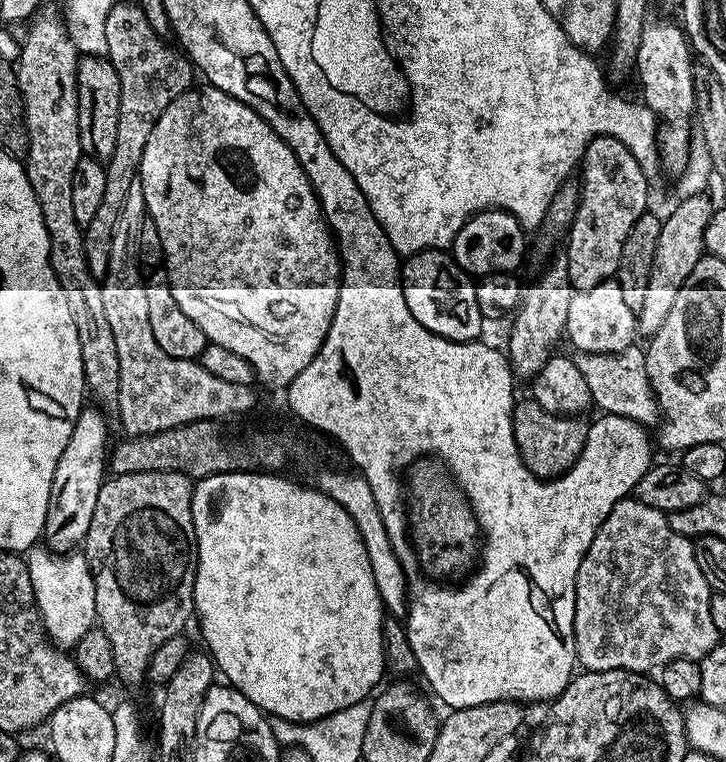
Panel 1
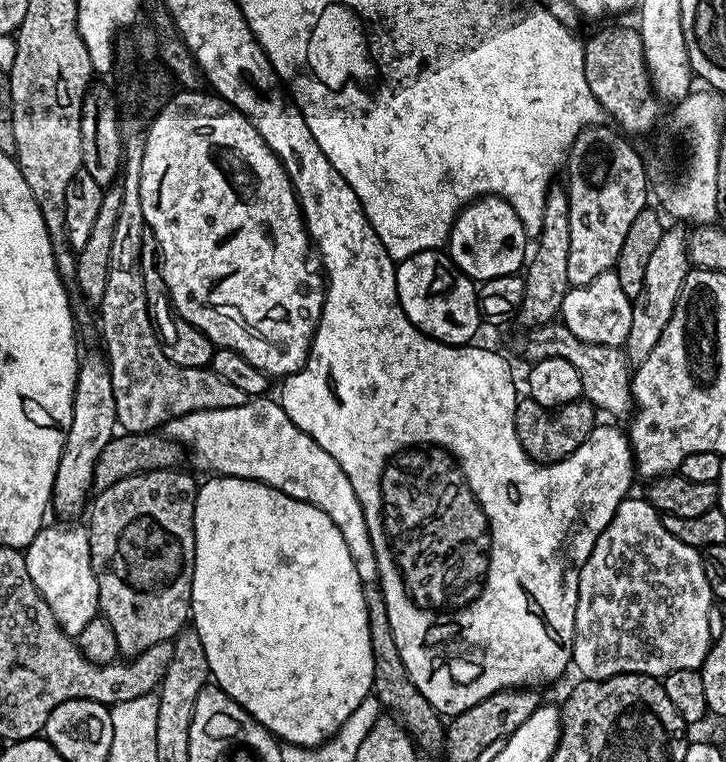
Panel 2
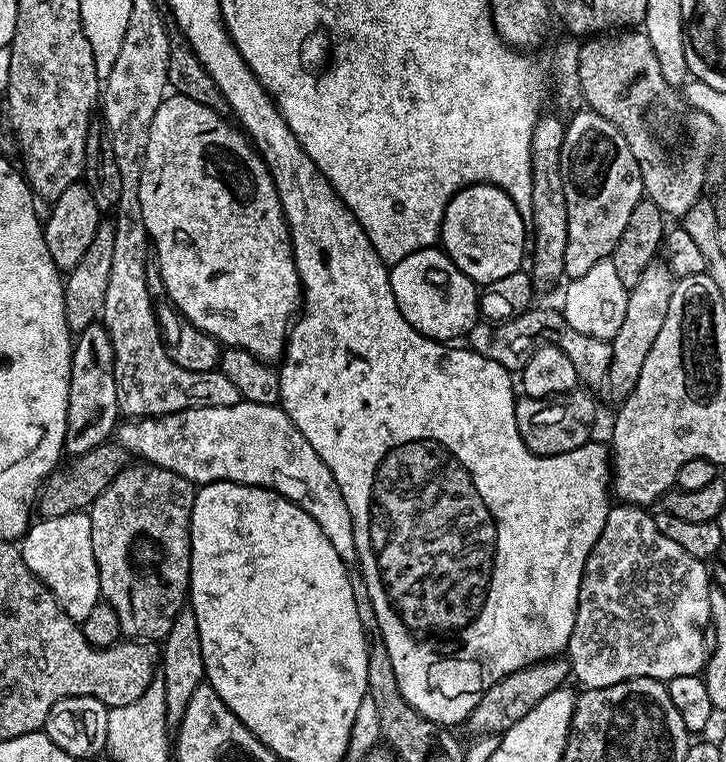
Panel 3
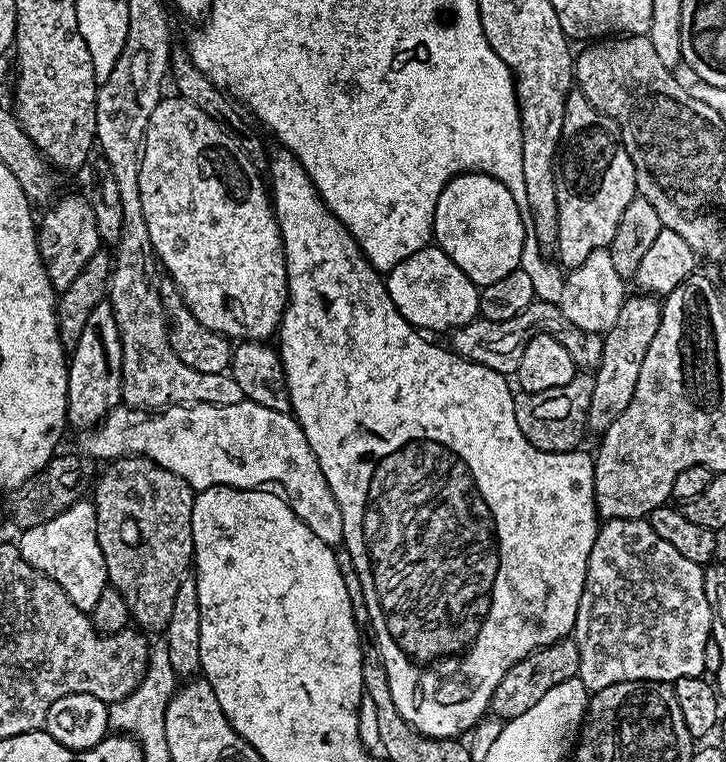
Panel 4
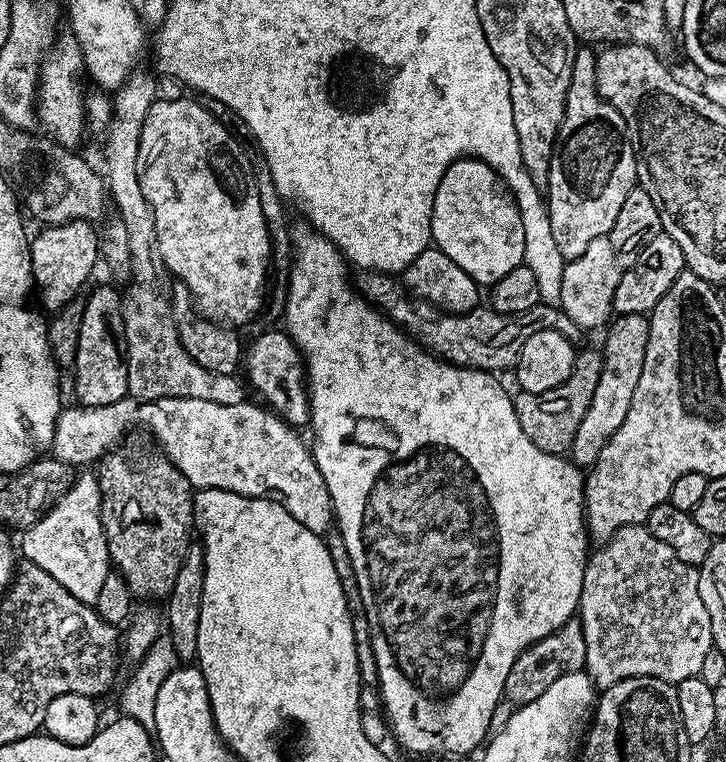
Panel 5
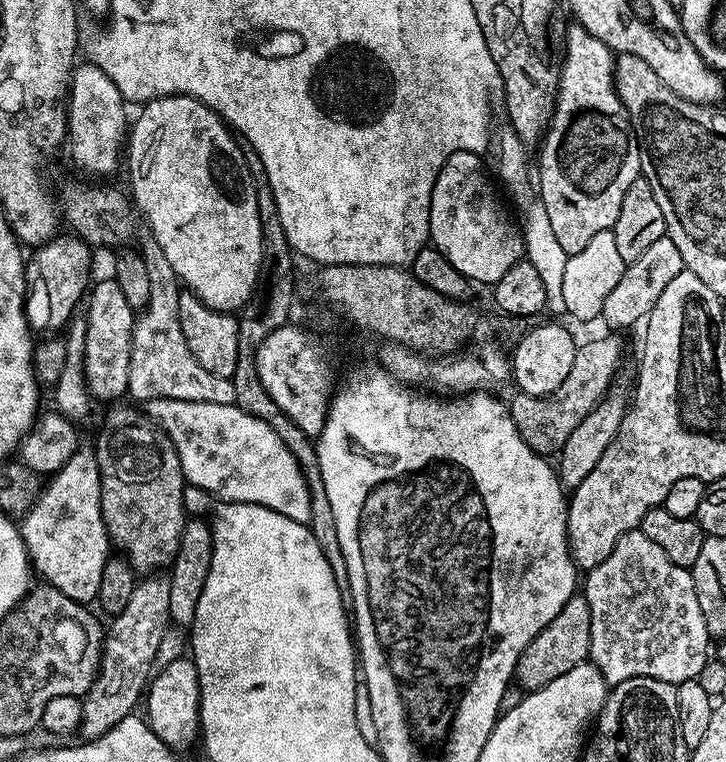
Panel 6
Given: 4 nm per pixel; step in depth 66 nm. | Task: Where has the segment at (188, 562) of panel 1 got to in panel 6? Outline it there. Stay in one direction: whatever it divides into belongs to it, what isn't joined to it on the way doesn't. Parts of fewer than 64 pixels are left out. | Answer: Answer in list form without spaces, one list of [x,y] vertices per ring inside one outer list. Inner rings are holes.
[[[131,403],[123,404],[109,407],[112,409],[105,414],[105,424],[101,426],[94,443],[100,471],[100,509],[109,541],[121,548],[117,549],[132,565],[132,571],[137,574],[156,574],[167,569],[178,554],[178,542],[186,523],[186,481],[170,438],[149,420],[147,412]]]

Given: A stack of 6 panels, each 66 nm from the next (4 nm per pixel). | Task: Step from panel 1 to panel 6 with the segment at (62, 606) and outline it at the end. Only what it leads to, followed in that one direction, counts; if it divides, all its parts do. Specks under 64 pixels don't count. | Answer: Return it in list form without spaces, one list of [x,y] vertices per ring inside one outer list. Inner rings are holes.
[[[88,448],[76,451],[49,479],[52,481],[43,485],[36,505],[19,525],[31,567],[39,575],[41,572],[47,583],[77,602],[96,600],[102,566],[110,555],[108,531],[100,509],[100,471],[95,451]]]

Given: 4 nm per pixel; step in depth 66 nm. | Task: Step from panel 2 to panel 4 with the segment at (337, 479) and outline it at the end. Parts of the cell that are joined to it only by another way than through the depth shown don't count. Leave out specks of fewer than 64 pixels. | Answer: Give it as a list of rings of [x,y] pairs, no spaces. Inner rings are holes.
[[[249,400],[238,402],[234,406],[218,406],[217,404],[173,404],[171,408],[153,411],[145,420],[136,424],[137,409],[117,406],[94,428],[83,433],[79,451],[97,462],[120,460],[124,456],[145,456],[158,466],[169,468],[178,478],[182,478],[193,490],[213,488],[221,484],[232,488],[262,488],[281,493],[294,510],[294,514],[322,542],[333,546],[344,543],[342,530],[342,510],[338,510],[338,502],[326,482],[326,474],[322,474],[322,466],[318,466],[318,458],[314,450],[310,450],[310,442],[306,442],[306,434],[300,429],[296,417],[278,410],[270,410],[266,406],[258,406]]]

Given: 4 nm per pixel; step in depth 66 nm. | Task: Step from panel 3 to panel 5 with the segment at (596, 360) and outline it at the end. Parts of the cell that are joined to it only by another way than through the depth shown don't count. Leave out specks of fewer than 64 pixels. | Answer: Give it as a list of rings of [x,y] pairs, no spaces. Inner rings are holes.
[[[365,271],[358,280],[358,288],[369,304],[383,310],[397,328],[408,333],[425,352],[439,356],[450,364],[459,364],[461,368],[480,368],[484,372],[500,374],[503,368],[511,369],[518,354],[536,329],[558,330],[558,334],[569,340],[579,341],[582,329],[564,313],[564,309],[555,304],[538,303],[530,310],[517,316],[503,316],[493,312],[491,307],[477,306],[470,312],[441,312],[431,304],[417,303],[407,291],[396,284],[391,275],[382,272]]]

